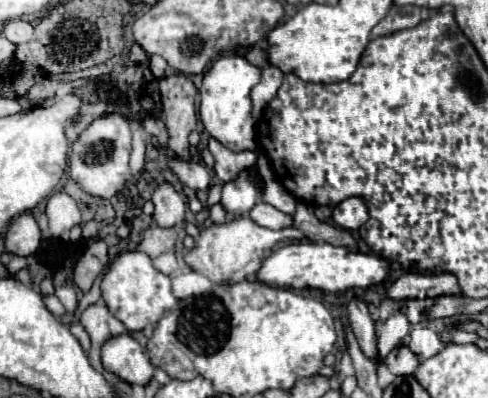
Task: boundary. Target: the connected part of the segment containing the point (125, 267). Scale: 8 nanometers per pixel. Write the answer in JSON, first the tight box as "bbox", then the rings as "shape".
{"bbox":[102,253,178,331],"shape":[[[120,253],[110,265],[108,273],[102,279],[102,299],[106,301],[110,313],[120,319],[128,331],[142,331],[146,325],[154,325],[162,319],[164,311],[178,305],[178,299],[172,295],[170,277],[156,271],[152,259],[146,253]]]}

